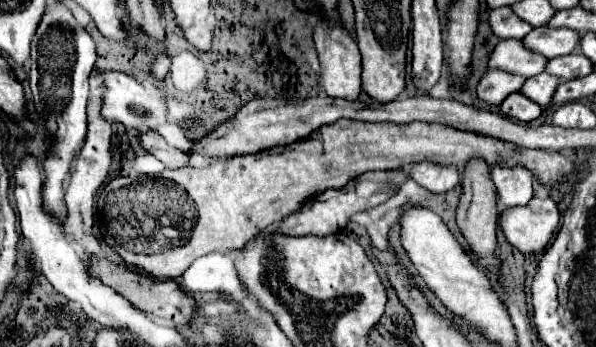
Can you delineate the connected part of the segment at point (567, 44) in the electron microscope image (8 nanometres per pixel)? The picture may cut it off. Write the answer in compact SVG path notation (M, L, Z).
M538 27L532 29L524 39L524 45L548 59L560 57L560 55L570 55L578 49L580 45L580 35L574 29L566 27Z

